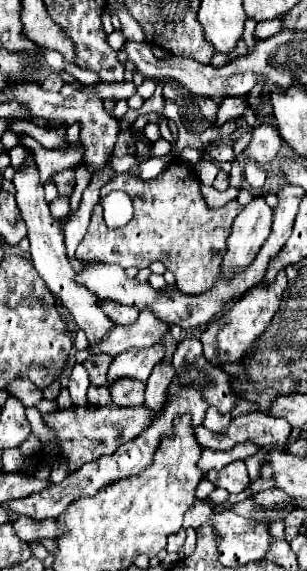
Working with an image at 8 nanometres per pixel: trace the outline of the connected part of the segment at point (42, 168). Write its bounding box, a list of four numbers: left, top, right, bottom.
[21,134,84,185]

